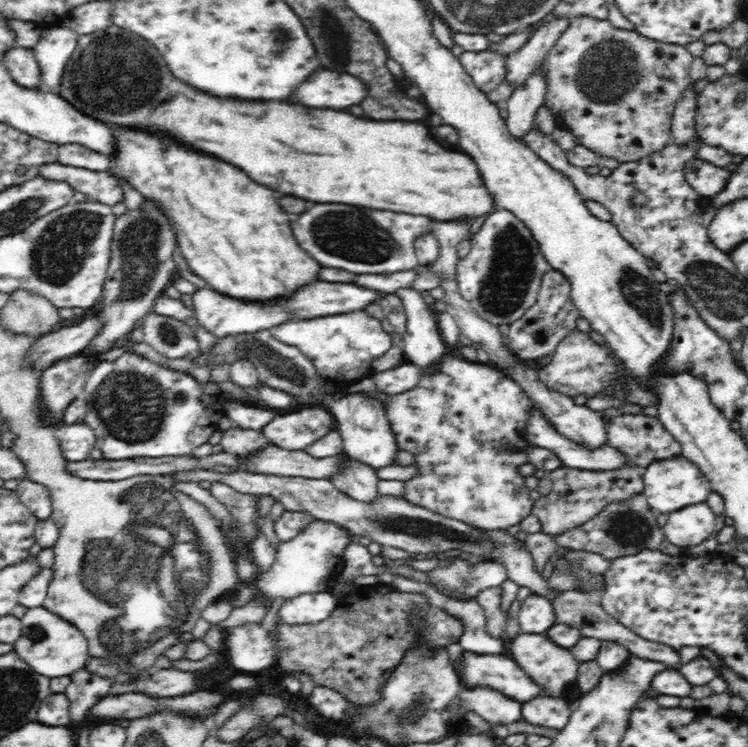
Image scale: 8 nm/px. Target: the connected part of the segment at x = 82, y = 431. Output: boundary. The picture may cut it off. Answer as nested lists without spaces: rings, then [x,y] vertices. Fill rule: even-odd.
[[[62,424],[56,430],[63,456],[70,462],[80,462],[90,458],[97,438],[94,429],[82,424]]]

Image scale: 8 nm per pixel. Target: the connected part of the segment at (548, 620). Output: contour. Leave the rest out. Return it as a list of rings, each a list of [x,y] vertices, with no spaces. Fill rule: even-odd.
[[[531,594],[520,604],[519,627],[526,634],[545,634],[557,623],[552,603],[544,595]]]

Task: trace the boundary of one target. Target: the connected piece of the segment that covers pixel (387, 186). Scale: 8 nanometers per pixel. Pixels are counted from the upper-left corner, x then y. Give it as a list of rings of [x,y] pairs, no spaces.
[[[114,24],[80,36],[77,50],[64,68],[60,86],[59,95],[92,118],[108,124],[170,134],[188,146],[242,168],[258,184],[280,190],[286,196],[320,204],[342,202],[374,210],[420,214],[433,222],[482,218],[498,209],[494,197],[486,190],[478,165],[470,156],[440,146],[420,122],[374,122],[356,118],[348,112],[306,108],[288,102],[218,100],[182,84],[180,79],[170,74],[166,61],[154,45]]]

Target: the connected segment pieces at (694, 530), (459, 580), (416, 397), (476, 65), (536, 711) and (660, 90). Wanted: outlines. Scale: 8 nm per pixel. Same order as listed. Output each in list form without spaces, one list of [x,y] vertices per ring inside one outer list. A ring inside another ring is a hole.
[[[707,503],[691,504],[668,513],[668,521],[663,526],[665,538],[684,550],[696,546],[710,538],[716,530],[717,515]]]
[[[467,560],[454,561],[445,567],[436,567],[432,572],[426,572],[431,580],[437,582],[445,590],[455,590],[474,598],[485,588],[500,587],[502,582],[509,579],[507,568],[498,560],[492,562],[482,561],[475,565],[469,565]]]
[[[446,354],[442,355],[433,371],[432,374],[425,373],[424,378],[412,390],[400,395],[390,395],[387,401],[383,403],[396,444],[398,444],[397,447],[400,451],[411,452],[415,458],[414,465],[420,470],[420,473],[405,482],[405,491],[400,498],[411,502],[413,505],[436,512],[440,516],[446,516],[448,519],[458,520],[473,528],[482,529],[482,531],[507,531],[511,526],[516,526],[527,516],[530,516],[532,512],[533,501],[530,499],[530,489],[526,487],[526,477],[518,473],[518,466],[529,462],[526,454],[532,447],[532,444],[524,436],[525,426],[529,419],[529,408],[532,407],[531,400],[512,378],[504,375],[502,370],[487,363],[467,361],[462,356]]]
[[[464,51],[459,60],[482,92],[494,90],[506,79],[506,55],[498,51]]]
[[[536,696],[530,702],[522,704],[522,718],[528,727],[535,729],[537,726],[554,728],[558,731],[568,725],[574,704],[566,698]]]
[[[581,16],[572,19],[570,26],[560,34],[556,45],[552,47],[539,64],[546,75],[546,96],[544,96],[544,104],[548,107],[552,114],[558,114],[560,120],[566,124],[566,127],[574,133],[580,145],[593,150],[598,156],[606,156],[615,158],[621,163],[626,161],[640,160],[642,157],[648,156],[653,152],[662,150],[671,140],[671,124],[674,114],[674,109],[680,95],[690,87],[695,81],[690,76],[690,65],[693,63],[693,58],[684,46],[678,44],[666,44],[657,42],[641,36],[640,33],[634,31],[625,31],[617,29],[608,21],[594,18],[593,16]]]

